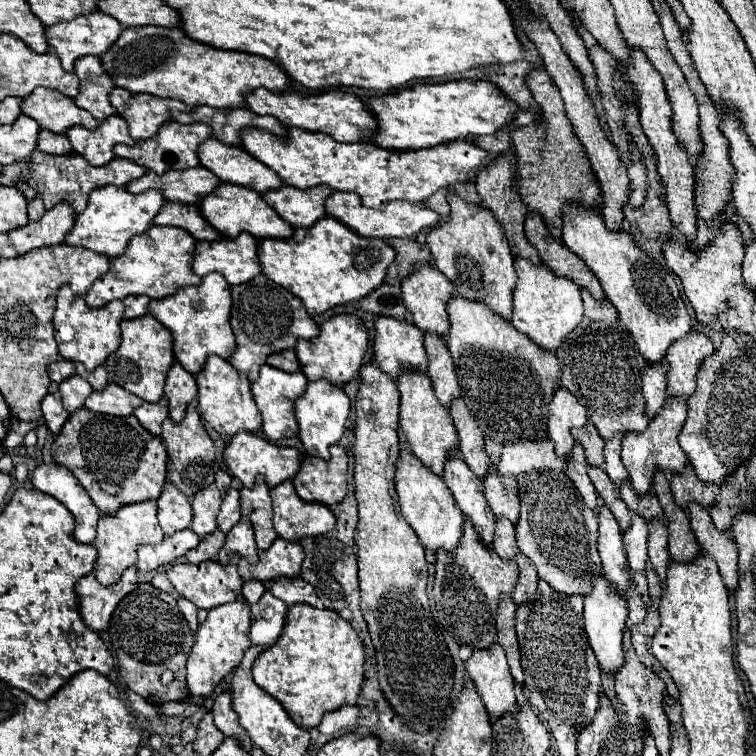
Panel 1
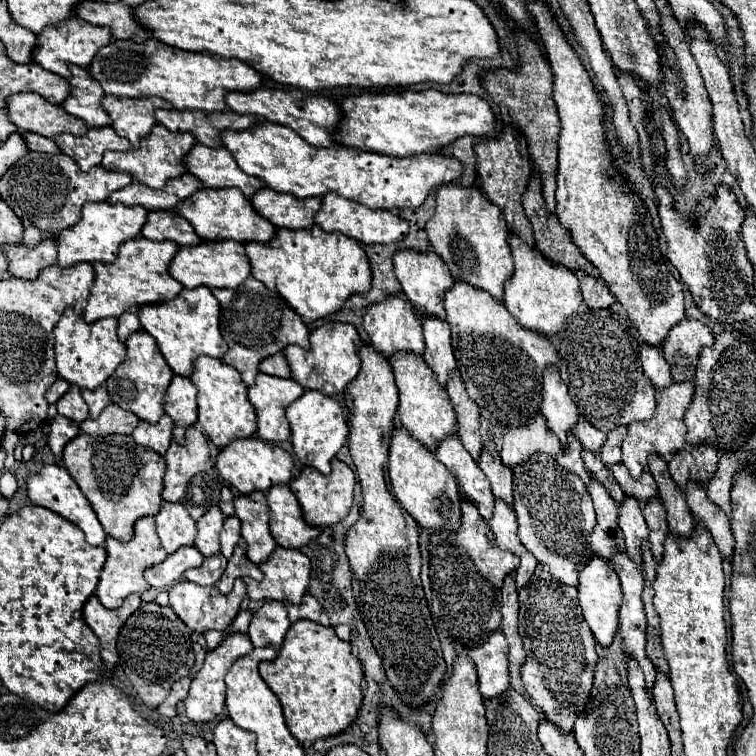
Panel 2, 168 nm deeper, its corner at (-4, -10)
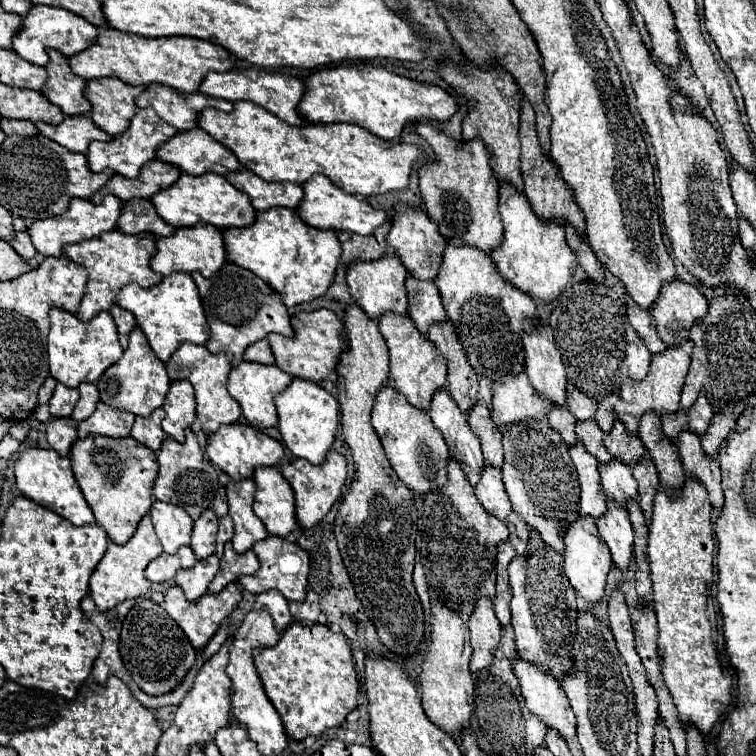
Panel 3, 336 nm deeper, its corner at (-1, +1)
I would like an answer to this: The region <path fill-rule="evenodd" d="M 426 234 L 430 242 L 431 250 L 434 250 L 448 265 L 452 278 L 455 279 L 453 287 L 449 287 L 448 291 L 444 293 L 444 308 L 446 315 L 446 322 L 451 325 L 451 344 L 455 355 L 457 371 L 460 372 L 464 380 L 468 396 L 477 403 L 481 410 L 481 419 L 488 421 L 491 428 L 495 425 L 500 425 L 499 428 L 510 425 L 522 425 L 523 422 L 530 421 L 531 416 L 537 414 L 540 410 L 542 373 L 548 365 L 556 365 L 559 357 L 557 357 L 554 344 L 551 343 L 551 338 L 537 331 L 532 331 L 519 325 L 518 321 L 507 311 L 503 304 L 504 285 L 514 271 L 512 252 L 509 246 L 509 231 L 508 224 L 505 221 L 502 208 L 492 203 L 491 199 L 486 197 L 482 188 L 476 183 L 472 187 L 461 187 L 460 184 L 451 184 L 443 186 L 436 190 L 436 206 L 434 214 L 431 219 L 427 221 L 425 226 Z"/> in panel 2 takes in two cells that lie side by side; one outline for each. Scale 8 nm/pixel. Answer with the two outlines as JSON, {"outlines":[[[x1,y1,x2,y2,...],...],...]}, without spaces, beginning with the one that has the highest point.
{"outlines":[[[476,183,472,187,460,184,443,186,436,190,436,206,425,226,431,250,448,265,452,278,474,284,503,302,504,285,514,271,509,246,508,224,502,208,486,197]],[[455,280,453,287,444,293,446,322,451,325,451,344,455,355,457,371,464,380,468,396,481,410,481,419,488,421,491,428,510,425,522,425,530,421,531,416,540,410,542,373,548,365,556,365,557,357,551,338,537,331,519,325,507,311,503,302,498,301,474,284]]]}

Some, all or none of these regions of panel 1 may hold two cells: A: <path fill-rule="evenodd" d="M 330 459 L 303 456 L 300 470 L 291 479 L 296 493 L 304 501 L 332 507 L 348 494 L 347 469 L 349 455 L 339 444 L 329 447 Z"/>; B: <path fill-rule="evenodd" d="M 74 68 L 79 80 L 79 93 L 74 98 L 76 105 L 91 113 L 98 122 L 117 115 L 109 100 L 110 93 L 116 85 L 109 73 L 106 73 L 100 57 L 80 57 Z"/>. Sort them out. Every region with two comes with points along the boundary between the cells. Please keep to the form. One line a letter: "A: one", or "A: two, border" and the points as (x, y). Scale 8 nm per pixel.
A: one
B: one

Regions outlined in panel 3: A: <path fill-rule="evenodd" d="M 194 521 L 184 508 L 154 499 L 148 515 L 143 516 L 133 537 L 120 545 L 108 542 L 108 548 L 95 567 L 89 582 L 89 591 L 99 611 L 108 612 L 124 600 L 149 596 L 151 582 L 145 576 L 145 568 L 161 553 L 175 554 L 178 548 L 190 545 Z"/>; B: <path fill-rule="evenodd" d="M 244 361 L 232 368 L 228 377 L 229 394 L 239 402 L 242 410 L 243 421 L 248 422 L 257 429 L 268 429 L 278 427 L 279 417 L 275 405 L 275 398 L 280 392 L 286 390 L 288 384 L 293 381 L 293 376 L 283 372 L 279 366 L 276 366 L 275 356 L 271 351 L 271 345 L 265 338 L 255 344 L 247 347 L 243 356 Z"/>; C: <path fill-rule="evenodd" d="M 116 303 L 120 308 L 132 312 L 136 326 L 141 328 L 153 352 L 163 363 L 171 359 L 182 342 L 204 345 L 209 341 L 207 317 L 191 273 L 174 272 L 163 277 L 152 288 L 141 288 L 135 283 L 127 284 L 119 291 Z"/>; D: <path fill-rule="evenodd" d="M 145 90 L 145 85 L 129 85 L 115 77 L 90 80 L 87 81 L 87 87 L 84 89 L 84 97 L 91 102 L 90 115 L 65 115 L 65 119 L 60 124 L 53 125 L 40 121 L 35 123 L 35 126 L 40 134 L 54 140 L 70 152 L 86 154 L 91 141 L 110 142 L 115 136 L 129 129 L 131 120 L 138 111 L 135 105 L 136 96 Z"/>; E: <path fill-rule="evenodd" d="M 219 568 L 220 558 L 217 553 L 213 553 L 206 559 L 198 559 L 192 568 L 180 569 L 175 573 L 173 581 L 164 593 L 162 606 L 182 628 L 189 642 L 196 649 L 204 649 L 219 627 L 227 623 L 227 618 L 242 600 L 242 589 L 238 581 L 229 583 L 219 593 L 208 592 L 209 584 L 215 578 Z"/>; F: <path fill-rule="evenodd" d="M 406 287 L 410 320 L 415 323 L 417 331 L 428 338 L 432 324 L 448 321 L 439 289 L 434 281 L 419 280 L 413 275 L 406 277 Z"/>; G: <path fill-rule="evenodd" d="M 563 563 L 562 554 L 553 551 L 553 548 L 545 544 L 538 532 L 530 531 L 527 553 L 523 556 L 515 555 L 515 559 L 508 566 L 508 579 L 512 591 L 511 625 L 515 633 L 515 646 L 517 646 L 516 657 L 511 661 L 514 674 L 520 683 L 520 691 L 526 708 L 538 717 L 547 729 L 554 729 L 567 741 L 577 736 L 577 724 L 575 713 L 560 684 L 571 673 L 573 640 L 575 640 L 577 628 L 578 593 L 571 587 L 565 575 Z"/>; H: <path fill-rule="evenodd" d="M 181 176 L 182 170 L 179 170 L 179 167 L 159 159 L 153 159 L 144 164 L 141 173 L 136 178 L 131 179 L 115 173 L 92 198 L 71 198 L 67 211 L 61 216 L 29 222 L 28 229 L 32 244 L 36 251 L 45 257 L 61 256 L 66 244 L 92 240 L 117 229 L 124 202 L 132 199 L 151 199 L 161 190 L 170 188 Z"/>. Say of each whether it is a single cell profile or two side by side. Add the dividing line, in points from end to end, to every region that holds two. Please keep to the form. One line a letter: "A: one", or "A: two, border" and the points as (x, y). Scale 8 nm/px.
A: two, border (148, 514), (154, 532), (164, 551)
B: two, border (244, 361), (257, 361), (265, 364), (273, 363)
C: one
D: two, border (90, 115), (103, 130), (113, 137)
E: two, border (171, 583), (176, 583), (189, 599), (196, 599), (207, 592)
F: one
G: two, border (516, 656), (550, 675), (559, 684)
H: two, border (90, 198), (95, 204), (99, 203), (110, 193), (116, 195), (123, 202)

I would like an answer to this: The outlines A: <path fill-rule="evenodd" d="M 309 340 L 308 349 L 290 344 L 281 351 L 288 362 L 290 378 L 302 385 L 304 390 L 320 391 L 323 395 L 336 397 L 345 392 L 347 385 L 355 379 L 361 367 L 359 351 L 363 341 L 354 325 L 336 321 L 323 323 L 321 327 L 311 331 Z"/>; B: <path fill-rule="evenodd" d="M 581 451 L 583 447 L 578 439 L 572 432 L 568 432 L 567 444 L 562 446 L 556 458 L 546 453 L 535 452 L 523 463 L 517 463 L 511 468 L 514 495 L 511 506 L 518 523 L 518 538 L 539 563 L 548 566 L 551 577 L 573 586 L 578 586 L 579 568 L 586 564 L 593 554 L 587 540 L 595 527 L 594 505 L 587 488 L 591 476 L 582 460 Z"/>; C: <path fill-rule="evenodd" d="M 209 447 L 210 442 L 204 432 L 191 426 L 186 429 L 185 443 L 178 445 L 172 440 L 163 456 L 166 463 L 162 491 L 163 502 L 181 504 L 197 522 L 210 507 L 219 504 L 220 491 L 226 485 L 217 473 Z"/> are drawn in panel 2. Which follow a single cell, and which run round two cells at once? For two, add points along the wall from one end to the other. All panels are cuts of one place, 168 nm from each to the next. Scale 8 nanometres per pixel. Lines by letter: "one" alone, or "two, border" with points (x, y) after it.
A: one
B: two, border (556, 458), (562, 466), (571, 470), (586, 484)
C: one

